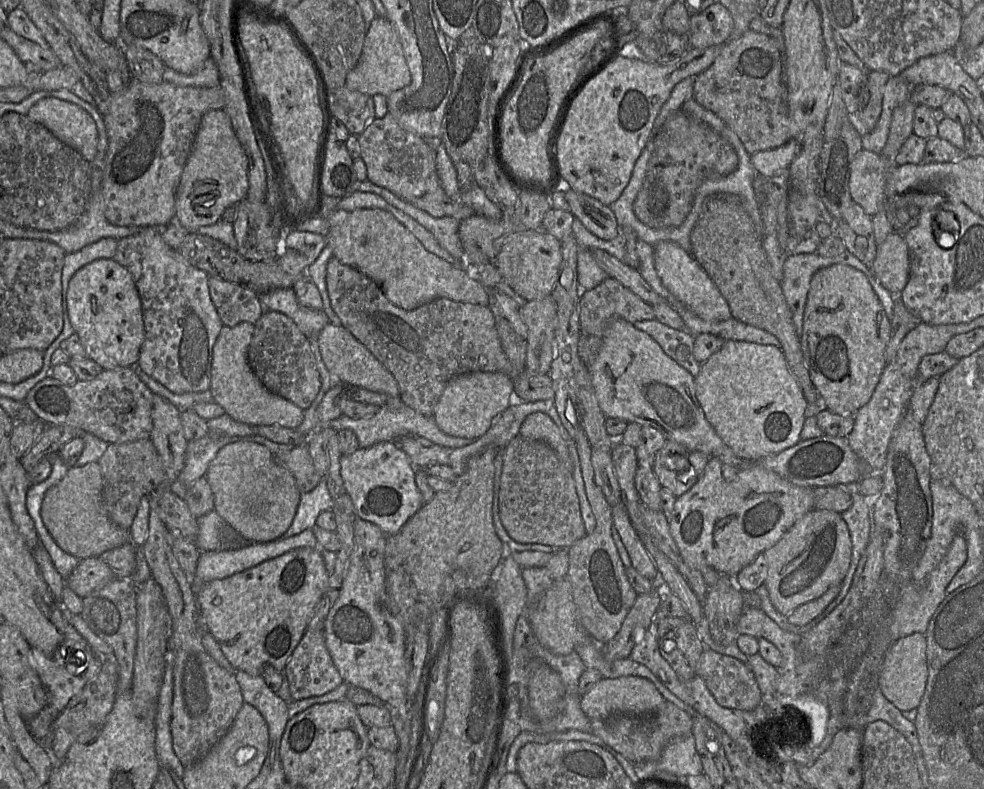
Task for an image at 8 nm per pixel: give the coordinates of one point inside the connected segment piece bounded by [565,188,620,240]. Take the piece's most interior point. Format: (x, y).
(598, 218)

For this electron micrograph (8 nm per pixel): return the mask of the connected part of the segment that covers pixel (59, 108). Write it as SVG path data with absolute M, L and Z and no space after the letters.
M53 96L37 101L28 118L42 124L57 139L92 161L97 153L98 132L92 116L77 104Z

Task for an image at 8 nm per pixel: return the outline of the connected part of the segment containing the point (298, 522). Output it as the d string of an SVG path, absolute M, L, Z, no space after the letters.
M322 479L313 490L301 493L296 514L290 527L276 540L285 539L306 529L311 529L316 526L315 522L319 514L326 510L332 510L332 507L333 500L327 482Z

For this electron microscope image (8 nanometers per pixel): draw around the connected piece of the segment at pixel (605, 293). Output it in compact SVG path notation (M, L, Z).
M607 277L602 283L592 289L581 291L579 307L583 335L601 337L608 324L615 319L625 319L633 324L641 320L654 319L652 305L612 277Z

